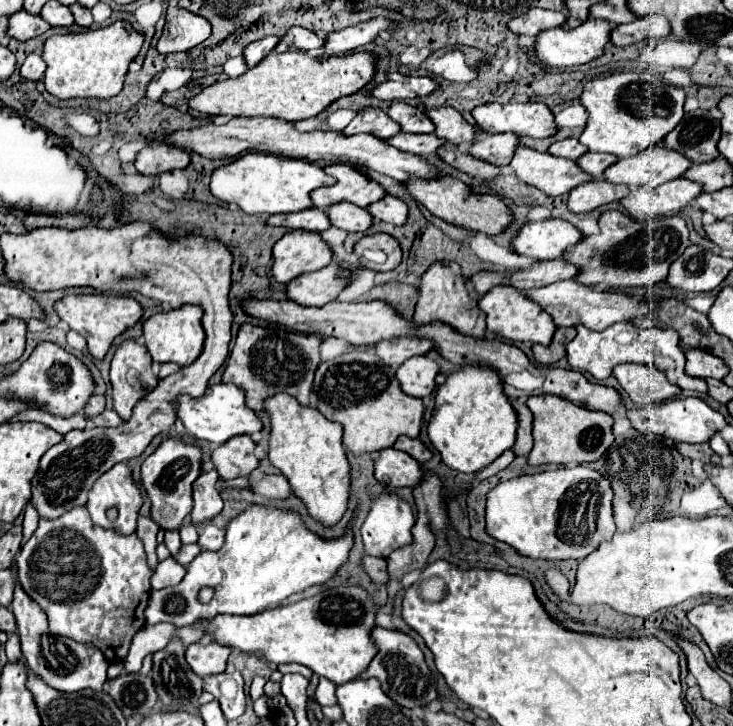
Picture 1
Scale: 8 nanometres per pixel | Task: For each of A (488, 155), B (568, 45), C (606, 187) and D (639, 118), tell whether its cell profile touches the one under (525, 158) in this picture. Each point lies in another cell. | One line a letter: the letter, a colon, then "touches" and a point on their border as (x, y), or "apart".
A: touches (512, 154)
B: apart
C: touches (578, 185)
D: apart

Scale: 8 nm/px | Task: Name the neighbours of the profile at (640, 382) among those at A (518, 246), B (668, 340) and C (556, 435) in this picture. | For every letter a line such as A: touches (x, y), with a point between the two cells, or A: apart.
A: apart
B: touches (649, 365)
C: apart

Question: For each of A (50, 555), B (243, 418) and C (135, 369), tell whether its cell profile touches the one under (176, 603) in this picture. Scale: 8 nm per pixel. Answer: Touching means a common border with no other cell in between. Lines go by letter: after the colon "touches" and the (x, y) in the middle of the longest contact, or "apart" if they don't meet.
A: touches (146, 606)
B: apart
C: apart

